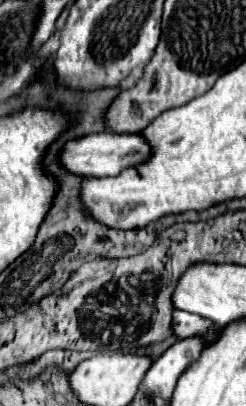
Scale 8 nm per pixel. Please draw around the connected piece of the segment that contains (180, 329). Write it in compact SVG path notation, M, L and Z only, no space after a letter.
M176 310L172 314L172 330L178 338L186 338L186 336L194 336L194 334L206 336L206 344L210 344L218 334L214 322L210 322L202 316L190 314L190 312L182 312L182 310Z

